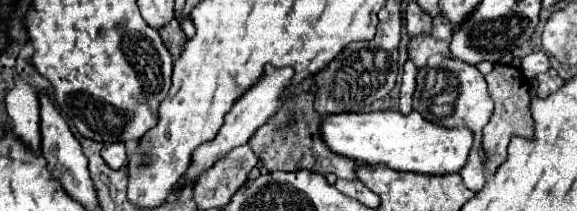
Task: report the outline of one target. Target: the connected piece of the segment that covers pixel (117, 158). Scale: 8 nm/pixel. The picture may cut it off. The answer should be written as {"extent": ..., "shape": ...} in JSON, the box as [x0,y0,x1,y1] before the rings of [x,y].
{"extent":[102,142,126,170],"shape":[[[116,142],[116,144],[108,144],[102,150],[102,158],[106,160],[106,164],[114,170],[120,170],[126,164],[126,152],[124,152],[124,142]]]}

